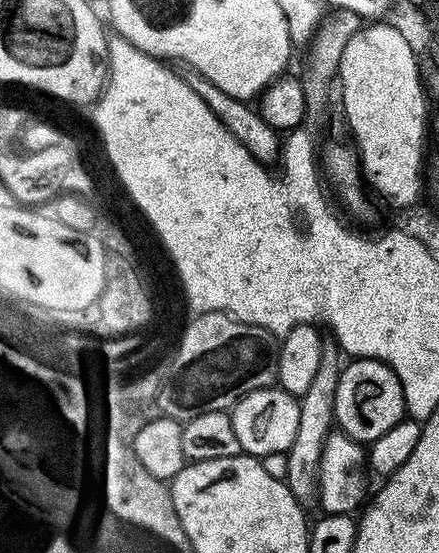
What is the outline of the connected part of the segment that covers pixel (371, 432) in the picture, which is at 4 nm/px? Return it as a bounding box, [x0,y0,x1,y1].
[334,359,406,445]

